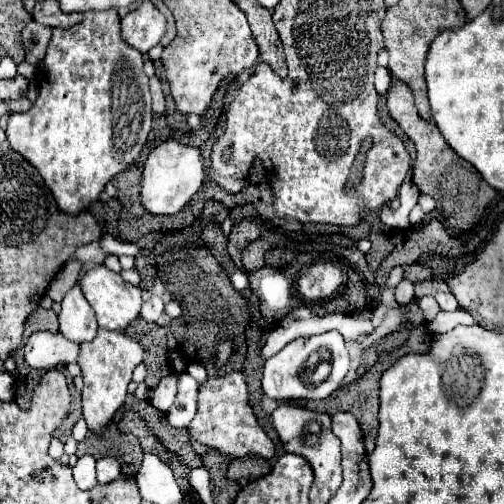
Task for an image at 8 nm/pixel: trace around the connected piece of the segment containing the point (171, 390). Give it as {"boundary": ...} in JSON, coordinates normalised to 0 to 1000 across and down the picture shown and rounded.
{"boundary":[[[343,738],[339,746],[323,750],[315,758],[315,766],[308,774],[296,778],[296,798],[315,813],[315,817],[331,817],[339,810],[339,802],[347,798],[347,766],[351,766],[351,738]]]}

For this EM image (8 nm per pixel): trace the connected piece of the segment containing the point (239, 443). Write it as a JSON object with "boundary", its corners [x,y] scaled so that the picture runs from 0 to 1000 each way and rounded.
{"boundary":[[[450,738],[442,746],[411,746],[403,762],[395,762],[391,786],[391,821],[371,845],[371,857],[395,881],[407,881],[419,893],[431,893],[458,913],[482,909],[490,901],[510,901],[522,909],[542,909],[546,881],[530,865],[530,857],[514,845],[494,790],[490,790],[490,758],[482,738]]]}

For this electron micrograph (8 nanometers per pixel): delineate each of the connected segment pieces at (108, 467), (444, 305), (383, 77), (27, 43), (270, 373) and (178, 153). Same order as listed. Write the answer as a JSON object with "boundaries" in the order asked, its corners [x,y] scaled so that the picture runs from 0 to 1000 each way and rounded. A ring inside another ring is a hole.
{"boundaries":[[[[200,909],[192,913],[192,948],[200,960],[216,960],[240,944],[240,913],[236,909]]],[[[867,579],[863,583],[863,595],[871,599],[875,615],[907,615],[911,611],[911,599],[899,583],[879,583],[879,579]]],[[[748,135],[748,147],[744,147],[744,175],[748,175],[748,183],[756,190],[764,190],[772,171],[776,171],[776,143],[768,135]]],[[[58,44],[46,63],[42,63],[42,79],[46,79],[46,95],[50,95],[50,123],[73,131],[85,123],[97,75],[101,75],[101,52],[85,52],[73,44]]],[[[657,655],[629,667],[597,667],[573,679],[550,706],[534,710],[522,730],[522,778],[530,790],[550,798],[577,794],[641,794],[657,786],[681,758],[692,734],[692,702],[685,675],[673,659]],[[625,738],[641,738],[641,754],[629,758]]],[[[331,278],[308,298],[300,298],[284,333],[284,373],[280,401],[300,425],[351,425],[391,377],[399,377],[407,357],[407,329],[395,294],[363,290],[347,278]]]]}

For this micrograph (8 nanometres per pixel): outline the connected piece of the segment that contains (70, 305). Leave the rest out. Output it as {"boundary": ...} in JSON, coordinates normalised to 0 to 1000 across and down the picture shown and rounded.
{"boundary":[[[157,560],[129,583],[121,599],[121,623],[117,623],[117,655],[125,667],[133,667],[145,679],[173,679],[185,675],[192,663],[192,635],[188,619],[161,583]]]}

